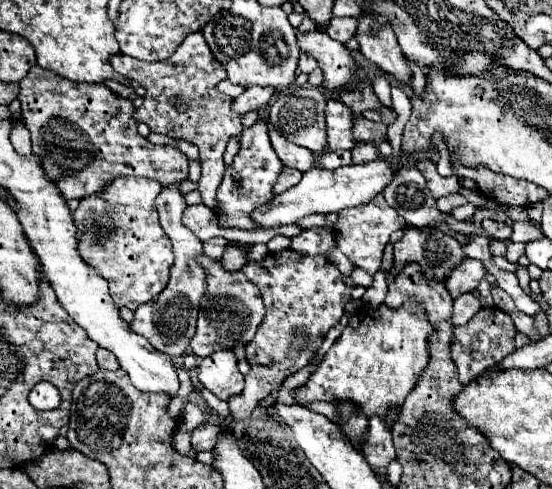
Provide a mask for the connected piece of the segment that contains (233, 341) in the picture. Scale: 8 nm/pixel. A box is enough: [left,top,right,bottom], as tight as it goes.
[190,256,266,358]

